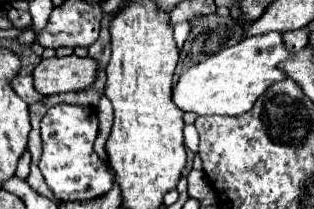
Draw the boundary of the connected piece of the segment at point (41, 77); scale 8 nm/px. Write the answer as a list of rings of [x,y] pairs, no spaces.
[[[51,57],[43,59],[35,71],[35,89],[43,95],[83,91],[97,81],[99,63],[91,57]]]

